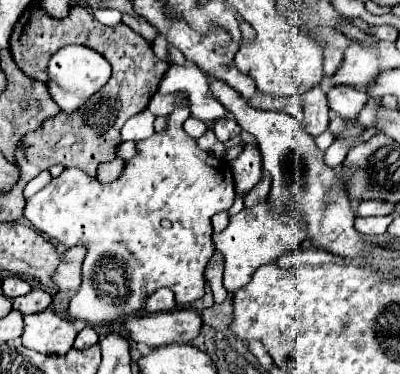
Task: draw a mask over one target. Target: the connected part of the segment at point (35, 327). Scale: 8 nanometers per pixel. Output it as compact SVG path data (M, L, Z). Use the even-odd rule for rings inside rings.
M51 310L25 316L23 346L43 354L65 354L73 348L77 330L71 320L65 320Z

